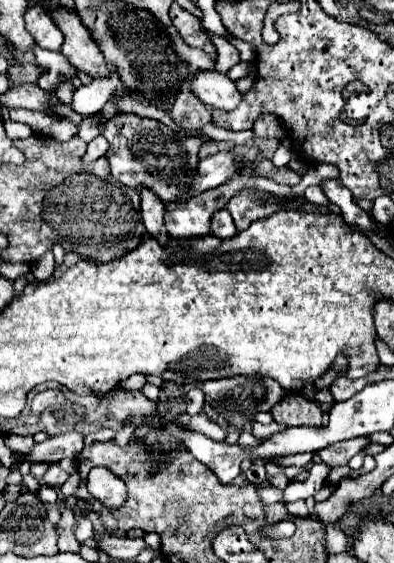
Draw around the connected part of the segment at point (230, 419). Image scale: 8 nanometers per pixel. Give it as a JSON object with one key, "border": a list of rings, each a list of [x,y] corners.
{"border":[[[235,375],[235,377],[223,377],[215,381],[203,383],[205,403],[211,405],[227,423],[231,423],[233,429],[243,431],[259,411],[271,411],[275,403],[279,403],[289,391],[285,391],[275,379],[267,375]]]}

